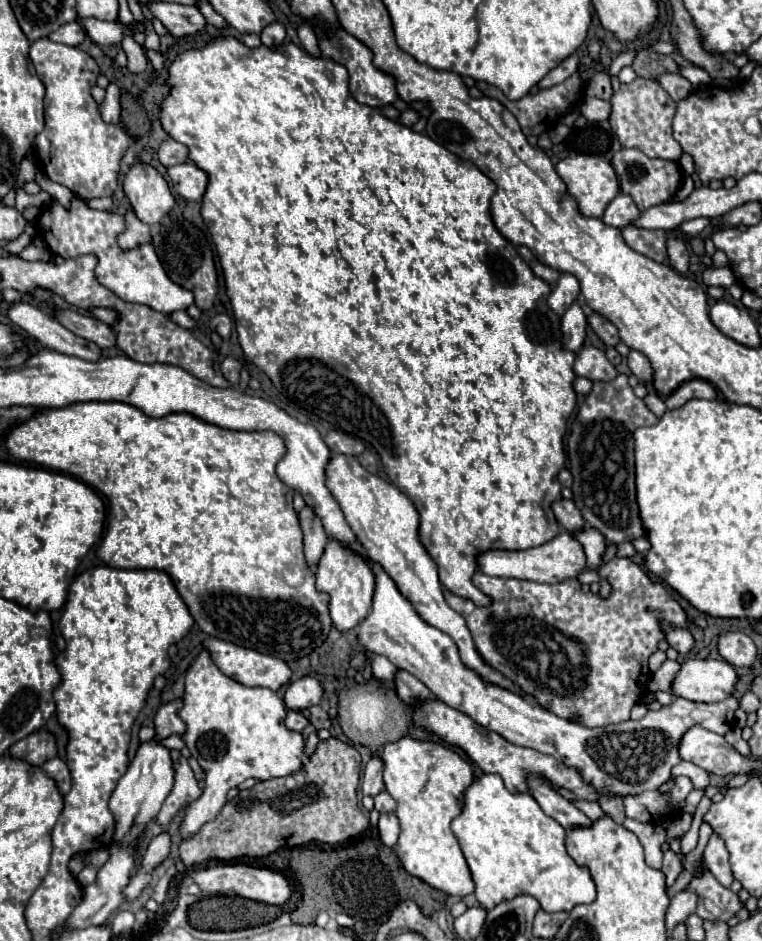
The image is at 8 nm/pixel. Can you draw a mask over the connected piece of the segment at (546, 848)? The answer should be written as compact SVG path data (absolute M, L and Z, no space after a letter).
M482 775L468 787L464 809L452 821L452 831L472 871L476 899L488 911L518 895L532 895L546 913L570 911L574 905L596 899L588 867L578 865L566 851L564 827L544 815L530 793L508 791L498 775Z

